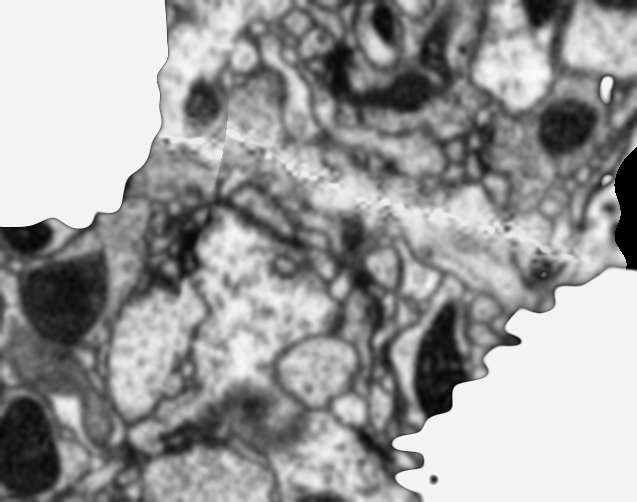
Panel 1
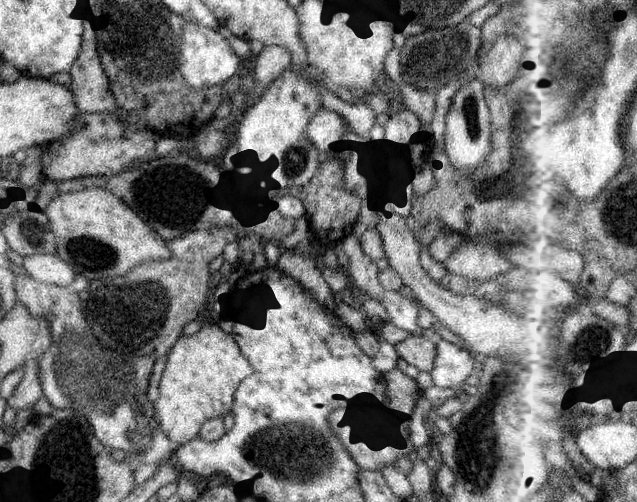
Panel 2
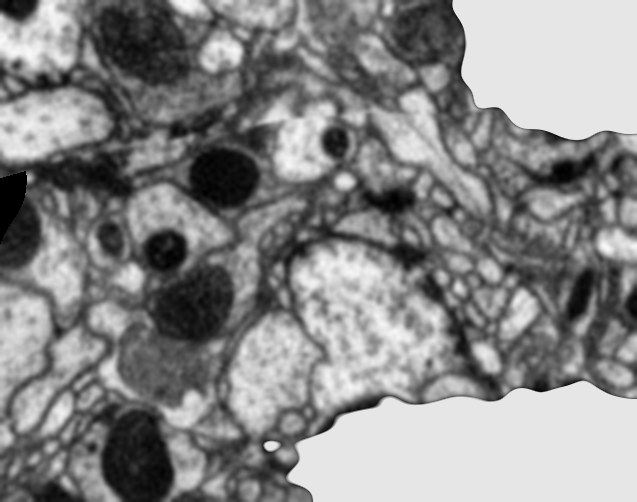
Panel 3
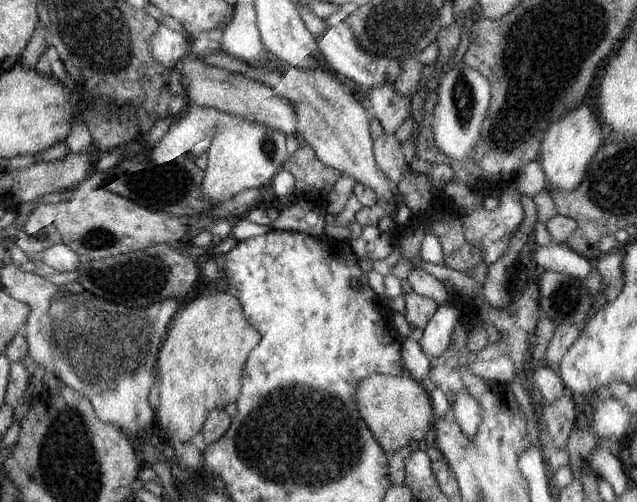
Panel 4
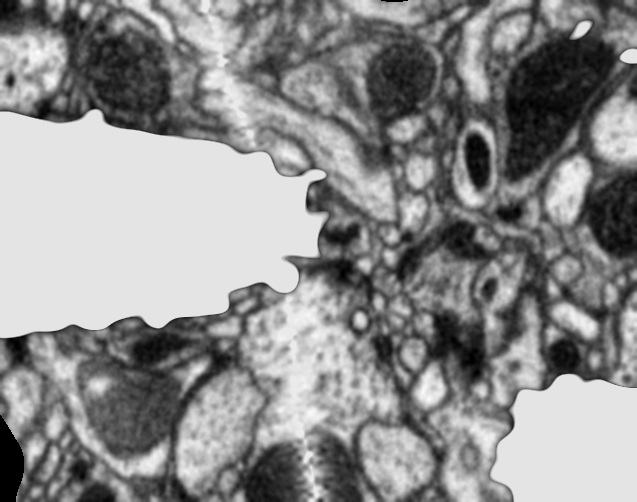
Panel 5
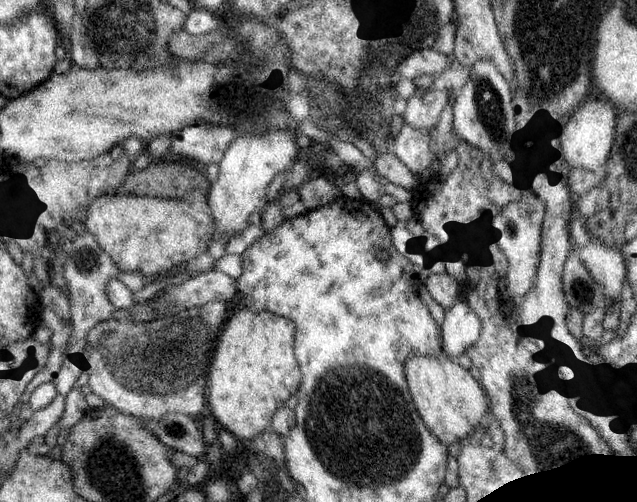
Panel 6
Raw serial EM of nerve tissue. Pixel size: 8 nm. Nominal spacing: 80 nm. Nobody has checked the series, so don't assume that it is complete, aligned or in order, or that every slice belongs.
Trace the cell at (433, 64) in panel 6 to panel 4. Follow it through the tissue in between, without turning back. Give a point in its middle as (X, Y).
(282, 36)

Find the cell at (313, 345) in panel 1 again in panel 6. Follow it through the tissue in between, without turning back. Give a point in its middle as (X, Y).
(450, 402)

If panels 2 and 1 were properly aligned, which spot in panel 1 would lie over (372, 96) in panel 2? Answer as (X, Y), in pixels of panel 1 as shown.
(276, 20)

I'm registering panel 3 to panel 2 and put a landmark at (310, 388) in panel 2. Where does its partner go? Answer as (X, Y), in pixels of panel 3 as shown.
(386, 365)

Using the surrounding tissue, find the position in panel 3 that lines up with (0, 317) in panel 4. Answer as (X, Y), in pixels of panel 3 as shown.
(70, 353)

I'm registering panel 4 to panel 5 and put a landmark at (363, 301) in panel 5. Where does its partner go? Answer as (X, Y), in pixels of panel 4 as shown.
(352, 263)

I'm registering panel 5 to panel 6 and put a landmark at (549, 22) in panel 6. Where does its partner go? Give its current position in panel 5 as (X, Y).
(546, 91)

